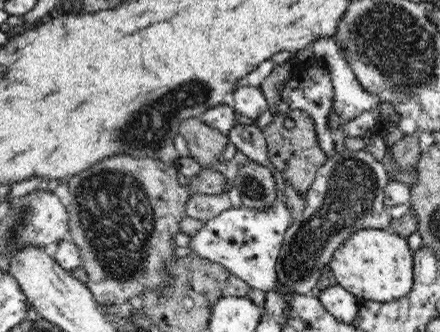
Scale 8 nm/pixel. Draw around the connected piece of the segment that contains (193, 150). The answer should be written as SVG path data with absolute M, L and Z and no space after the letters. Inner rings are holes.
M201 118L183 120L179 139L185 140L189 155L201 169L216 170L216 162L227 148L228 138L220 130L207 126Z

